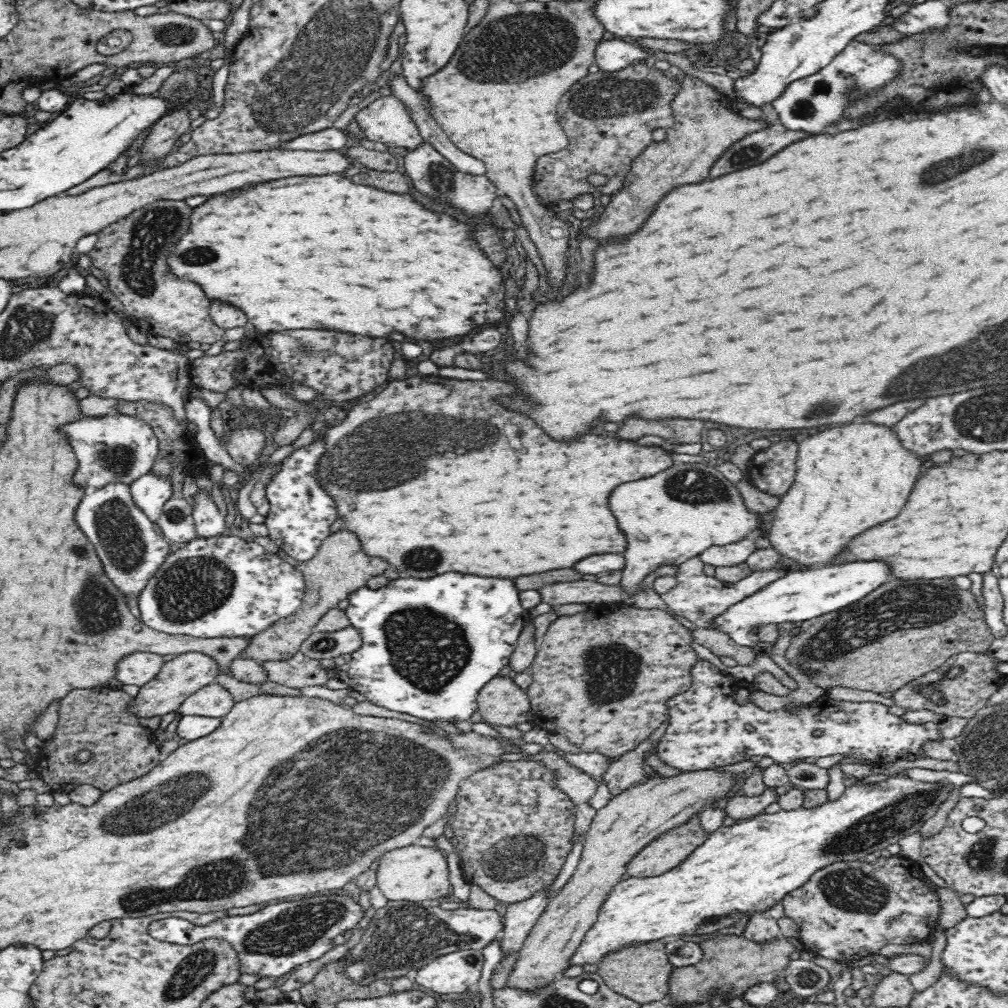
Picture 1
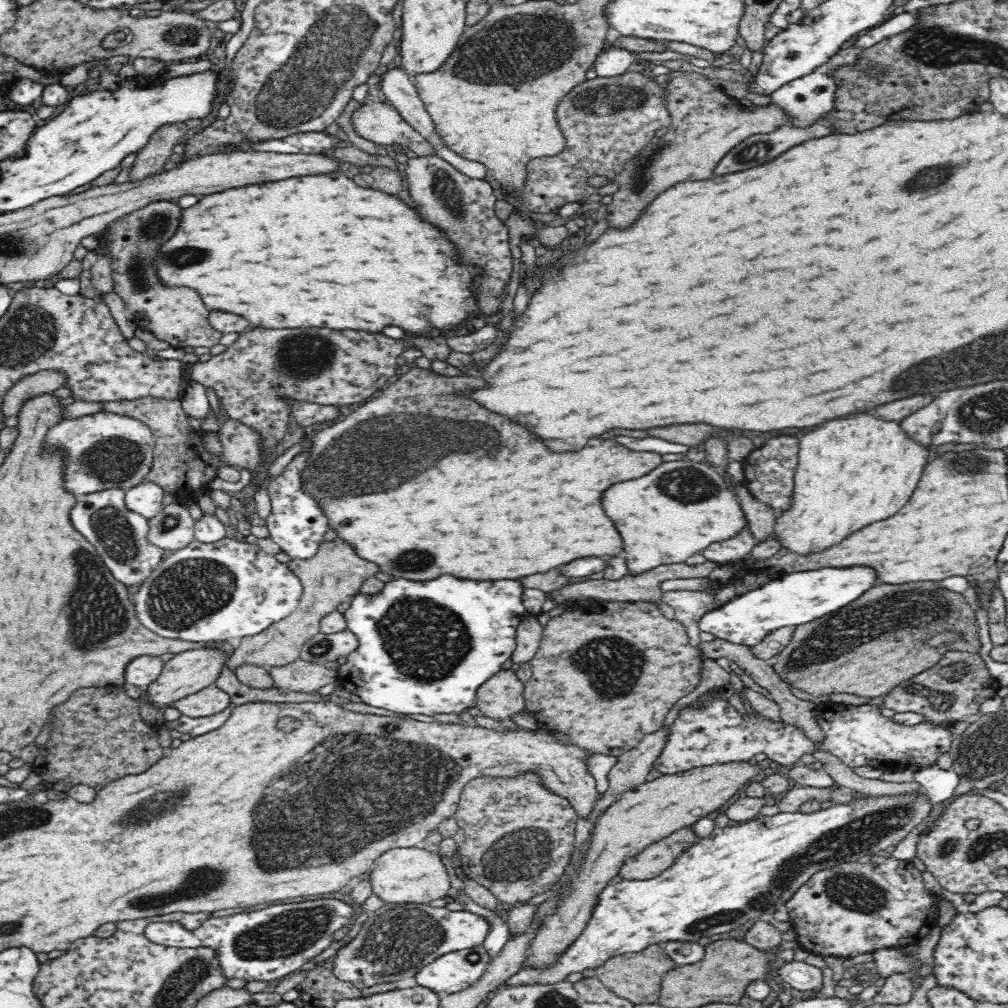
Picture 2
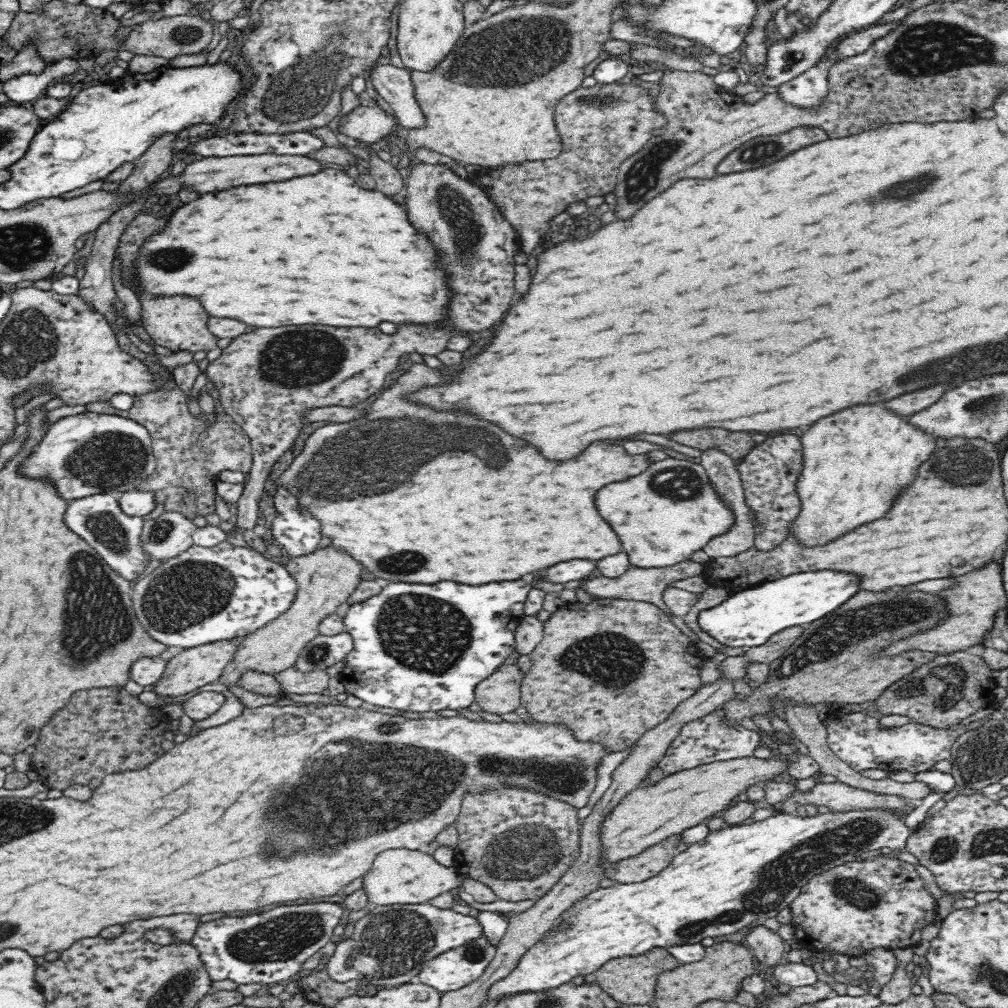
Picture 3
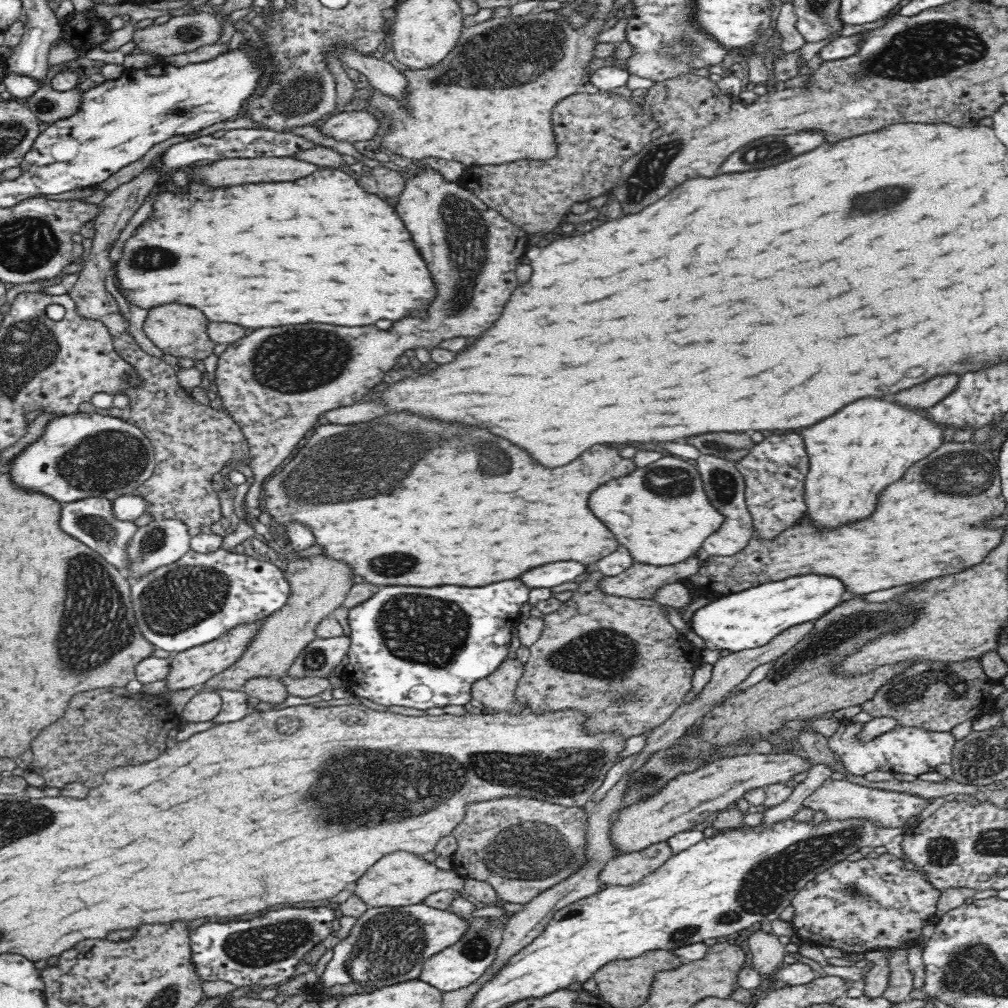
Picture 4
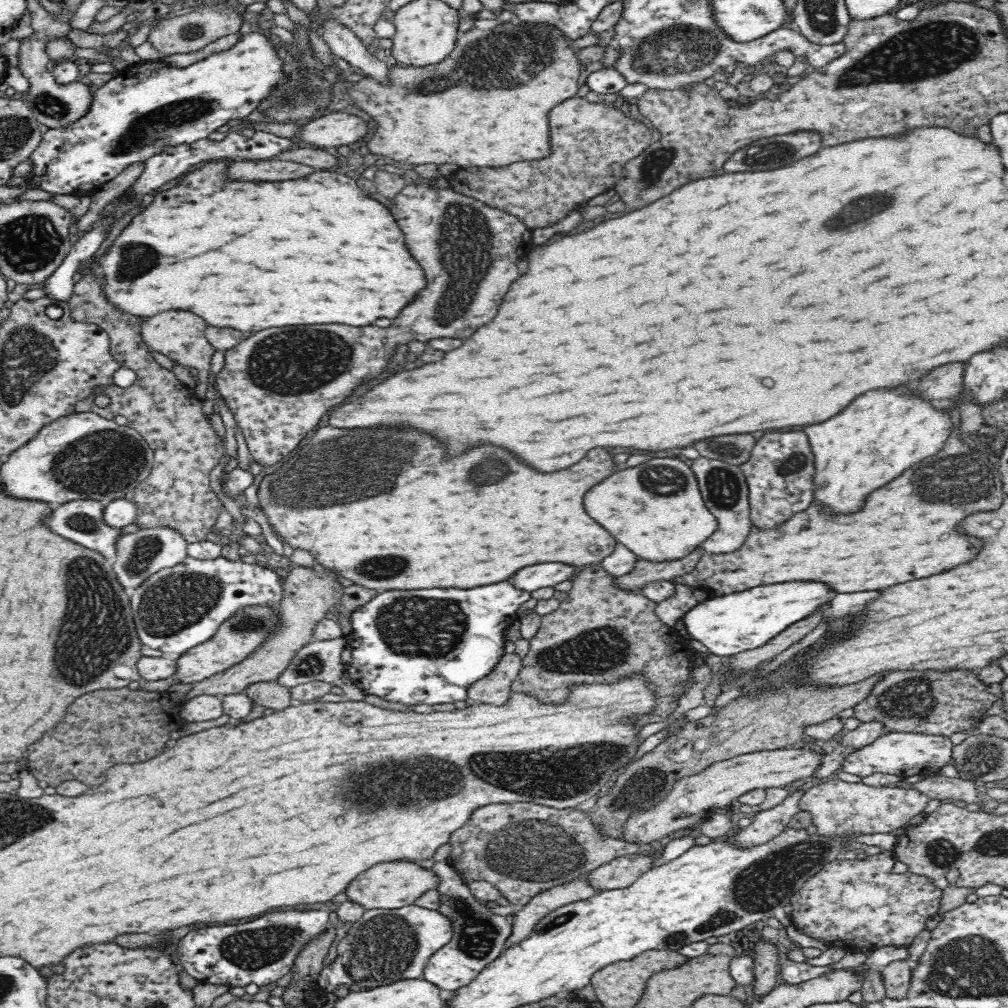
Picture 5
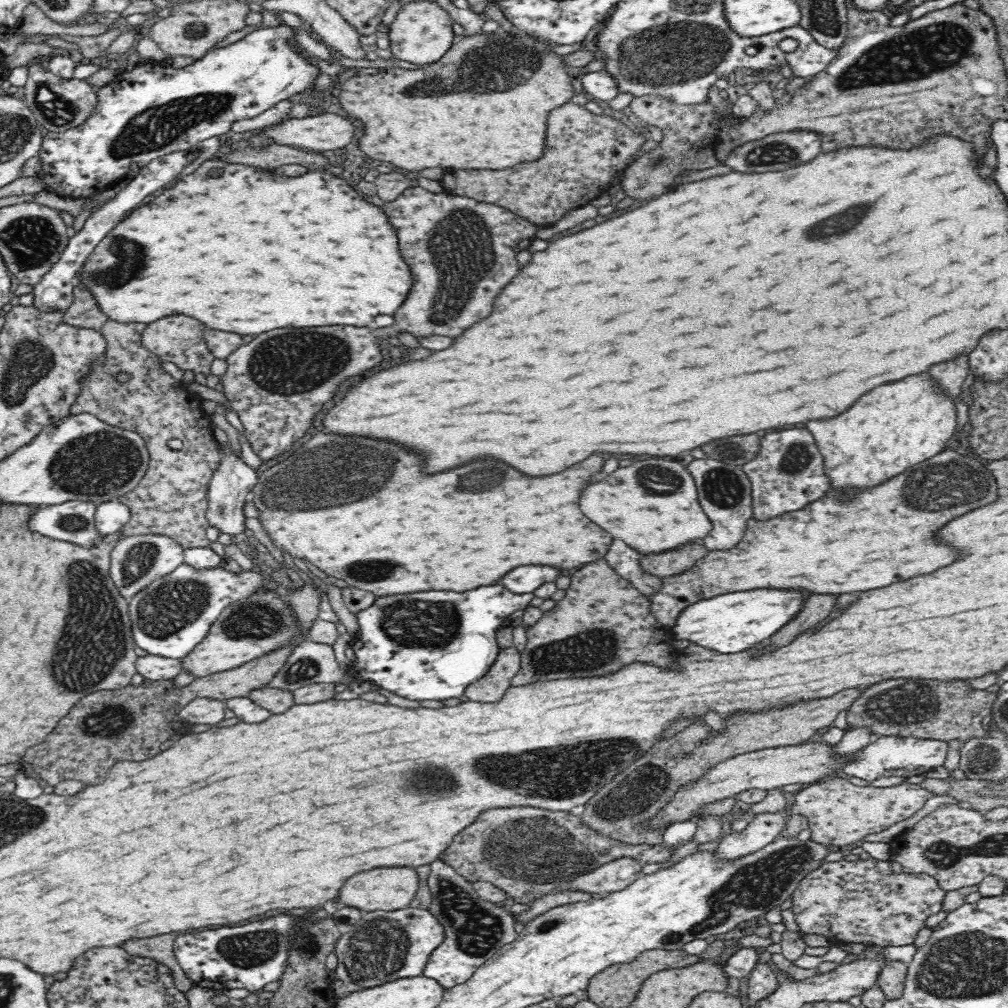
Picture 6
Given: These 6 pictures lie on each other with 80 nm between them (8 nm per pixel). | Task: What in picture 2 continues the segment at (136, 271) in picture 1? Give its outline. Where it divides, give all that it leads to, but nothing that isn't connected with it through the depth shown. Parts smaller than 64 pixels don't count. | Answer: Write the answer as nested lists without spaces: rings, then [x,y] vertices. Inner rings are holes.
[[[158,201],[134,210],[116,221],[109,230],[107,254],[111,256],[114,288],[128,310],[134,314],[133,322],[139,328],[149,330],[158,340],[164,340],[174,348],[207,346],[220,342],[222,333],[208,322],[208,310],[200,296],[192,288],[168,288],[158,284],[154,272],[154,256],[160,244],[164,244],[176,230],[182,209],[177,203]]]

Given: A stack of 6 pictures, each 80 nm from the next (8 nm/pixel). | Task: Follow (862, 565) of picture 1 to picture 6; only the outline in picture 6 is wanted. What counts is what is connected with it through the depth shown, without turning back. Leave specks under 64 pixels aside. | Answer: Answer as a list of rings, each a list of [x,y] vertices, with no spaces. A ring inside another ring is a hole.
[[[752,590],[752,592],[732,592],[722,594],[710,600],[700,600],[690,608],[684,608],[676,624],[668,627],[672,630],[674,640],[690,640],[690,642],[704,648],[718,650],[722,654],[734,654],[748,648],[754,648],[762,640],[770,638],[778,632],[802,606],[800,592],[786,592],[786,590]]]

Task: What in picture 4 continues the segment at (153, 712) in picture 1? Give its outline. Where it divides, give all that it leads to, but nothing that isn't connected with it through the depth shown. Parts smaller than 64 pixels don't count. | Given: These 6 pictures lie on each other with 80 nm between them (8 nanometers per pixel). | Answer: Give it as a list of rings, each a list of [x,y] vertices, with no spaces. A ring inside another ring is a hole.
[[[258,618],[254,622],[244,622],[238,624],[234,628],[230,628],[228,632],[224,632],[220,638],[212,640],[206,644],[198,645],[197,647],[189,648],[182,653],[176,653],[171,657],[171,669],[167,676],[167,685],[169,691],[171,690],[184,690],[184,688],[198,688],[206,680],[210,680],[212,676],[224,672],[229,666],[235,664],[242,658],[242,654],[246,652],[246,648],[255,639],[263,622],[268,618]]]

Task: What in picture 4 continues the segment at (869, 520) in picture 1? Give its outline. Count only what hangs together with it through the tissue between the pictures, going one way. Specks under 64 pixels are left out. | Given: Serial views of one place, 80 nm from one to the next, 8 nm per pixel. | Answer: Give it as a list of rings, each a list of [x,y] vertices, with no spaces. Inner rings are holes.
[[[862,398],[834,416],[802,428],[810,470],[805,480],[808,516],[816,526],[838,528],[868,518],[884,486],[902,478],[914,462],[926,458],[944,443],[944,428],[930,420],[927,409],[906,409],[882,398]]]

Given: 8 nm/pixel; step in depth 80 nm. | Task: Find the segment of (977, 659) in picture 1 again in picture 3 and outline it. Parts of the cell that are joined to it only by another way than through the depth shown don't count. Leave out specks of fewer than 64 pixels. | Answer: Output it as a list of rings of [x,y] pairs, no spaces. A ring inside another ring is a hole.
[[[958,652],[952,656],[937,656],[908,676],[896,680],[873,700],[872,706],[883,715],[906,716],[912,723],[950,729],[994,701],[997,707],[997,699],[993,695],[996,686],[992,672],[982,658],[968,652]]]

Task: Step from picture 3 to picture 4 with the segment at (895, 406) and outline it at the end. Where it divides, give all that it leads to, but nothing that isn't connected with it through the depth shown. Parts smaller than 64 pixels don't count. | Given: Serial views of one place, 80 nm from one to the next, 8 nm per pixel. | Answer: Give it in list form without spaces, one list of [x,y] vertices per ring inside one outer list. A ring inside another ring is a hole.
[[[956,374],[936,376],[936,378],[930,378],[926,384],[918,384],[910,390],[902,390],[894,396],[886,396],[886,400],[896,400],[904,404],[906,409],[929,409],[946,398],[957,387],[958,381]]]

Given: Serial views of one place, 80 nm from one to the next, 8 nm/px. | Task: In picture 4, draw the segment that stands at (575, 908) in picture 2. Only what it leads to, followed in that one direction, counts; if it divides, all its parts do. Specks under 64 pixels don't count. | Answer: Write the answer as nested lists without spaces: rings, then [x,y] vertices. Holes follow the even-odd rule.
[[[773,750],[770,753],[750,752],[733,757],[722,757],[698,767],[694,772],[681,774],[652,798],[642,799],[623,808],[611,822],[611,842],[617,852],[636,852],[650,845],[667,841],[678,832],[691,830],[704,822],[710,814],[725,811],[753,788],[788,782],[796,774],[809,771],[814,762],[796,750]]]

